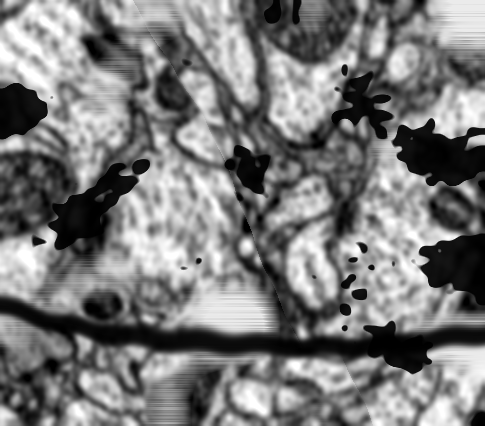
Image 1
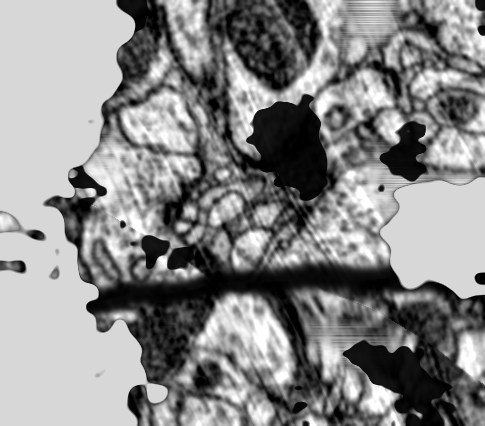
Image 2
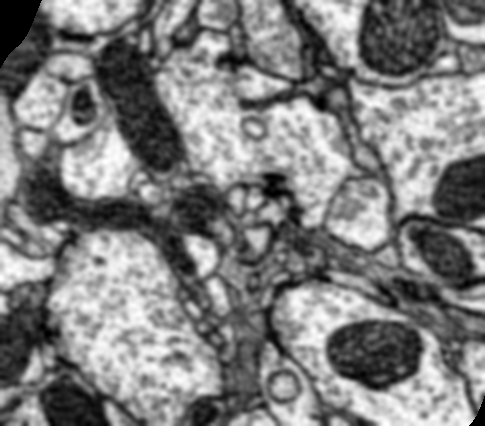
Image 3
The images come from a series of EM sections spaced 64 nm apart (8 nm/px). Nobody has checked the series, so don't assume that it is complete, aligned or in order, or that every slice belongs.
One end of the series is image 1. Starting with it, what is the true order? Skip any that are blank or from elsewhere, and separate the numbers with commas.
1, 2, 3

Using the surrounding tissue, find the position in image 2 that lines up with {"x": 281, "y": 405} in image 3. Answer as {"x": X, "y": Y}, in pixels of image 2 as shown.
{"x": 356, "y": 112}

